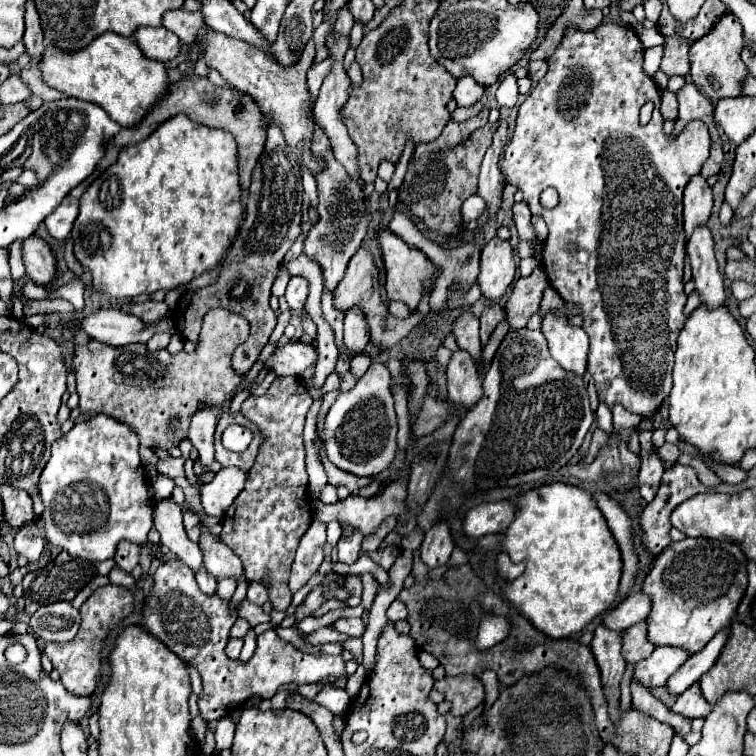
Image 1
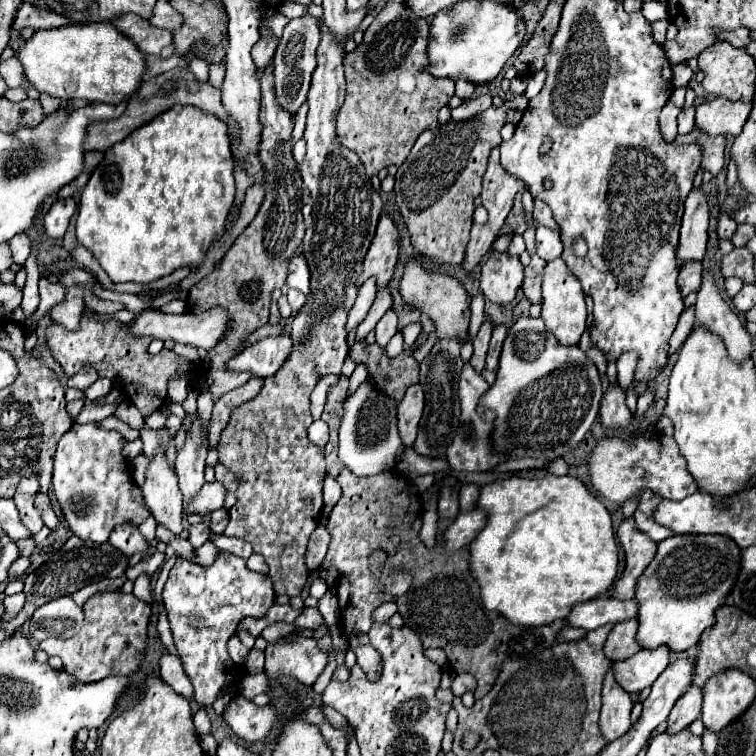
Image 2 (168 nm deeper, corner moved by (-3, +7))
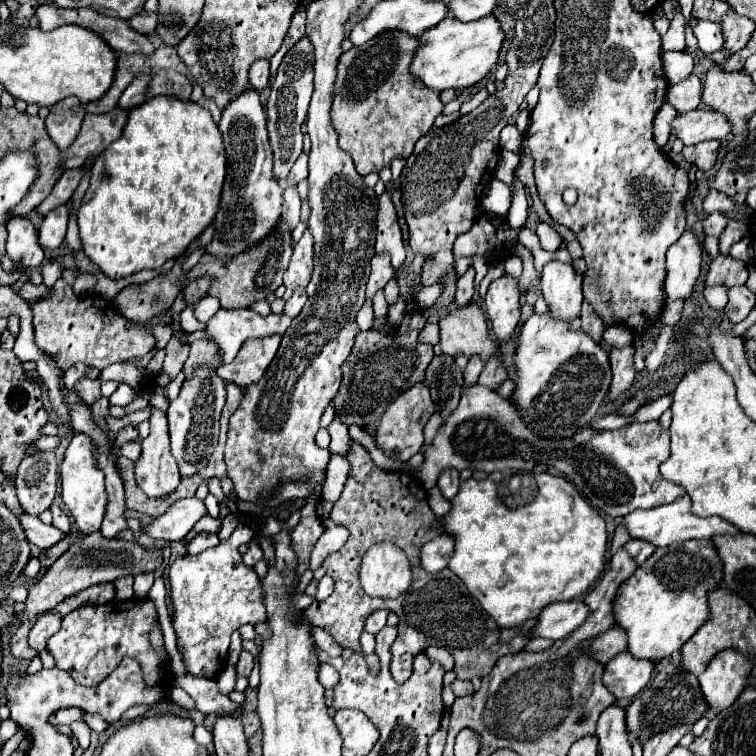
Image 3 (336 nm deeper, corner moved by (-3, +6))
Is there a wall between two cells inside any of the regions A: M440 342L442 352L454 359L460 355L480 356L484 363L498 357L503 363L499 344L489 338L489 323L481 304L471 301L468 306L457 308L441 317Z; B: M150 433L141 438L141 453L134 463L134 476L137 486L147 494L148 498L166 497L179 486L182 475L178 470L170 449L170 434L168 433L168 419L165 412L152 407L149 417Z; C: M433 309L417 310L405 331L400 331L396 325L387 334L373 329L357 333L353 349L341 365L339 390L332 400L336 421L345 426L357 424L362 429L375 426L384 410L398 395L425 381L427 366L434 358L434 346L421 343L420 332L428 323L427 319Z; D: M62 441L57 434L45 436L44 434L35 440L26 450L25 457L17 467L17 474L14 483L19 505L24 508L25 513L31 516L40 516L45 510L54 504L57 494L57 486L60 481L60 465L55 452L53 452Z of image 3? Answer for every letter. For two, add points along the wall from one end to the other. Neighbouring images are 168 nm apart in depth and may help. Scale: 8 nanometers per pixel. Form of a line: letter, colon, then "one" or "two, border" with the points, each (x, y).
A: one
B: one
C: one
D: two, border (53, 450), (38, 450), (26, 455)

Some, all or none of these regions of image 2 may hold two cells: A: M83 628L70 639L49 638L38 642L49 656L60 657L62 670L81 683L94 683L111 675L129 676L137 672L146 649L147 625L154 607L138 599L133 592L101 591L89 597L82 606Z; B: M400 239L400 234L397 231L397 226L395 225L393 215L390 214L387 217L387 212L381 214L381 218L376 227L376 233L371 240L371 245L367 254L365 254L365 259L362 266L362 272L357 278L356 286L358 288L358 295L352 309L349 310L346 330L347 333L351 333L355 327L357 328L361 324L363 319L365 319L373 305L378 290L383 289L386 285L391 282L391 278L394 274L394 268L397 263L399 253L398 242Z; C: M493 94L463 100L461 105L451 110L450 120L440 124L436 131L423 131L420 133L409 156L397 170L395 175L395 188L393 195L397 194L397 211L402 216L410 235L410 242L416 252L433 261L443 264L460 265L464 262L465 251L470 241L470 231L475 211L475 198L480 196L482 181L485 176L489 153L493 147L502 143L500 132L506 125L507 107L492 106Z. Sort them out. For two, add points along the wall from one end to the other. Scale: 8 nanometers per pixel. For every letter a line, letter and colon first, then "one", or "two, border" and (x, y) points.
A: one
B: two, border (357, 287), (372, 276), (378, 289)
C: two, border (491, 106), (473, 118), (461, 121), (450, 120)

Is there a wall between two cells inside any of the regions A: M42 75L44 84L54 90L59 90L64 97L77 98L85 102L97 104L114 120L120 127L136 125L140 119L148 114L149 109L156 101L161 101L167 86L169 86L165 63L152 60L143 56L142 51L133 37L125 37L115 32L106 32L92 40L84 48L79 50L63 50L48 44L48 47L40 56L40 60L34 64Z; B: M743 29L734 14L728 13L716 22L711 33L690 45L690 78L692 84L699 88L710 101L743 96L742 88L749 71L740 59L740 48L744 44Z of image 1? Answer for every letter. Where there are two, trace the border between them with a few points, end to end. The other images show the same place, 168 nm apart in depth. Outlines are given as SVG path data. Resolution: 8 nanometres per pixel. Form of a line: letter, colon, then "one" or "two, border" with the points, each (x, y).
A: one
B: one

